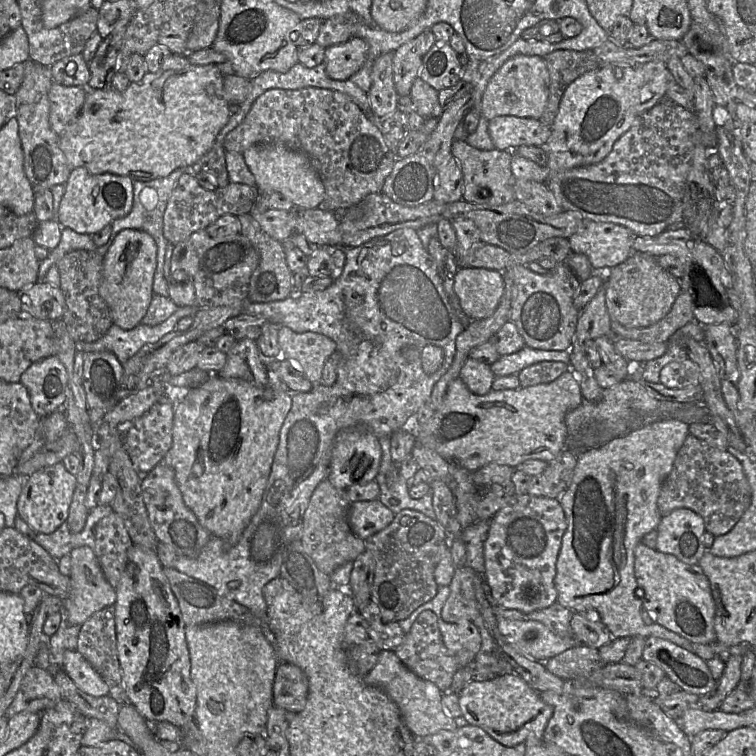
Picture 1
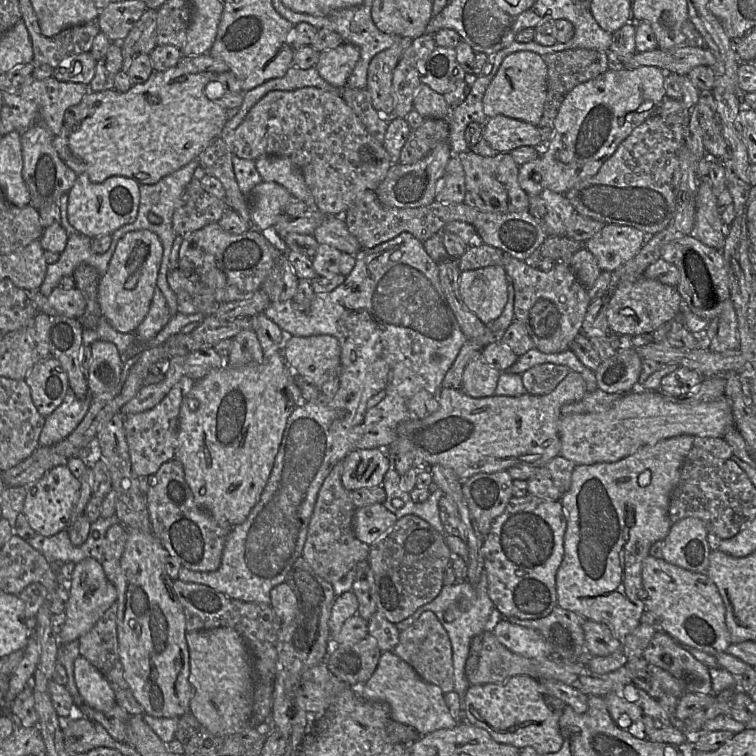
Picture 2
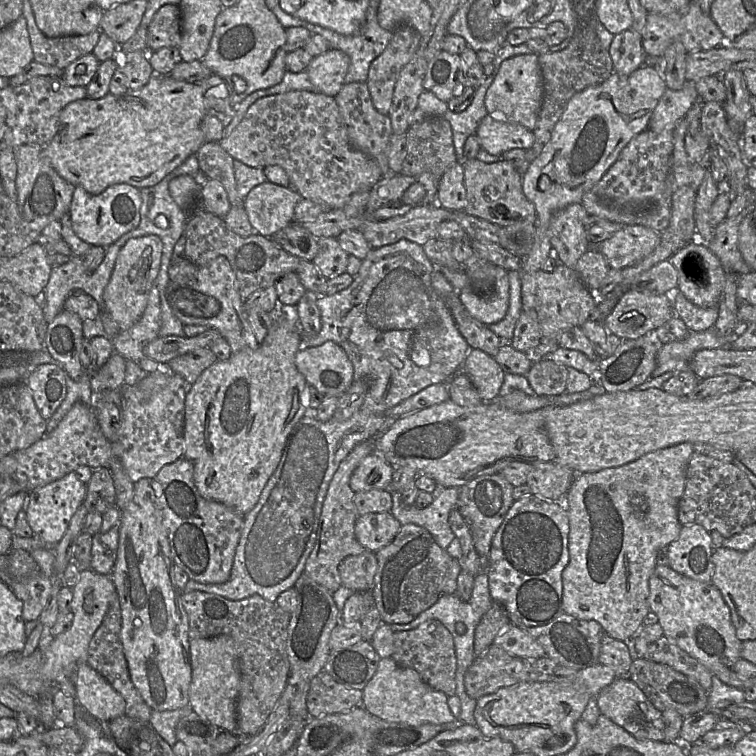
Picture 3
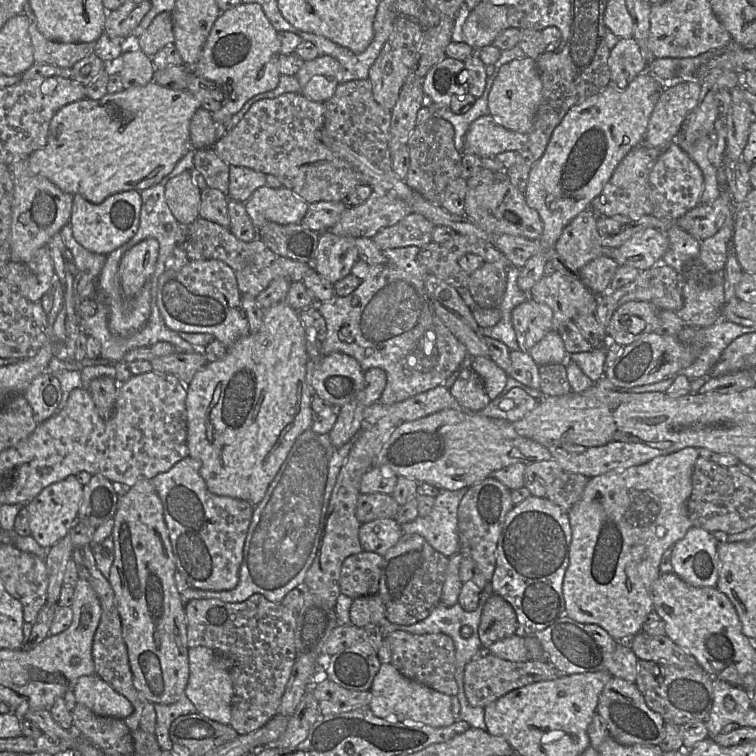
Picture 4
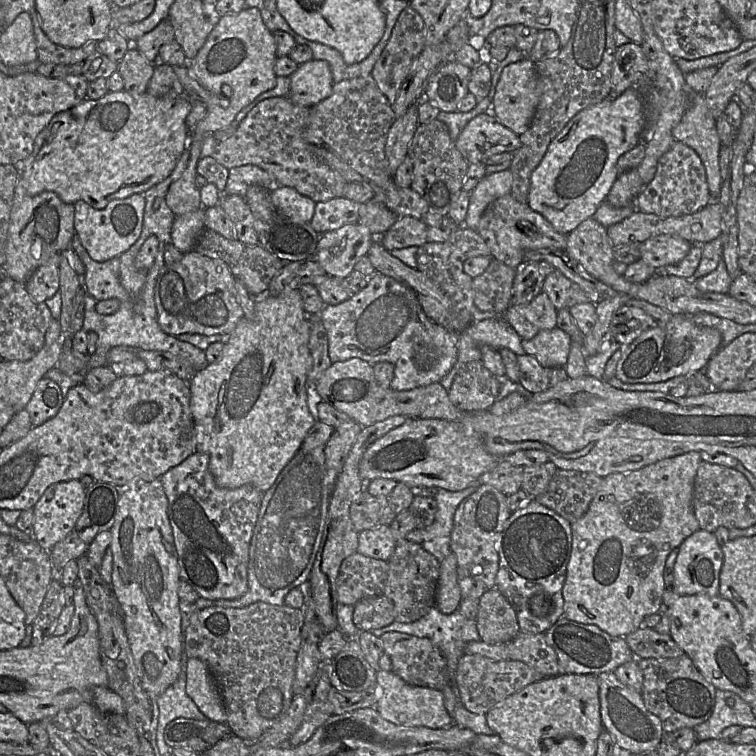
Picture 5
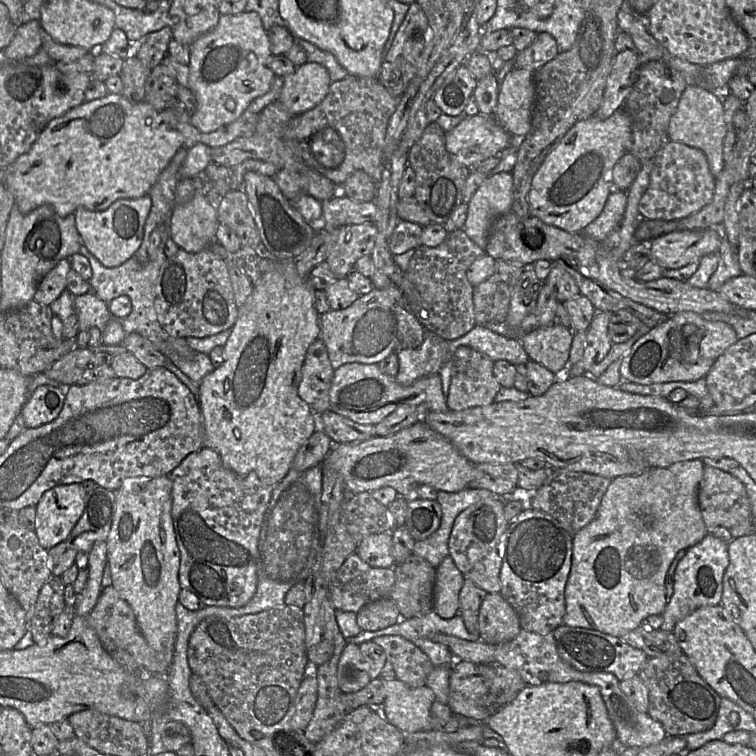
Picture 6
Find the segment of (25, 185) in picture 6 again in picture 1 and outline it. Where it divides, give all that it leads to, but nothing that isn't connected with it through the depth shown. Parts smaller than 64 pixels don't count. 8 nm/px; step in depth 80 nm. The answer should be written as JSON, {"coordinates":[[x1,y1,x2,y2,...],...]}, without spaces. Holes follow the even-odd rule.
{"coordinates":[[173,53,165,60,157,72,147,72,140,81,131,82,128,88,123,92,116,91,111,87,88,90,79,114,68,125,66,130,60,134,59,146,71,168,85,167,92,174,112,173,128,176,140,181,152,181,159,178,165,178,180,168,191,168,191,171,194,173,195,169,197,169,197,162,210,150,217,135,231,117,230,104,223,98,223,77,224,75,214,64,194,65,189,62,186,55],[209,85,214,85,215,95,209,95,207,93,207,87]]}

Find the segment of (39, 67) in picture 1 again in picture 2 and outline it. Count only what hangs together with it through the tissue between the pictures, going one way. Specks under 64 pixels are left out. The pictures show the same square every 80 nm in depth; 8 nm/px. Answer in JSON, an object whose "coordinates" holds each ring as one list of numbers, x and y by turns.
{"coordinates":[[37,122,21,135,22,176,30,193,29,205,38,212,47,205,58,205,58,200,69,193,77,178,77,174,59,157,53,145,54,137,42,122]]}

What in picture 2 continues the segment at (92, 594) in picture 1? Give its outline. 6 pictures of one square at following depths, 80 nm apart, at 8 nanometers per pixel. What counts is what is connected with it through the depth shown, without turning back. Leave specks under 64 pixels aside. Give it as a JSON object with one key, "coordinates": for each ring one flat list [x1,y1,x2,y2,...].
{"coordinates":[[89,557,76,563,69,583,69,598,64,612,66,613,66,620,62,630,56,635,58,646,79,640,97,623,116,600,116,588,107,579,102,565,96,559]]}

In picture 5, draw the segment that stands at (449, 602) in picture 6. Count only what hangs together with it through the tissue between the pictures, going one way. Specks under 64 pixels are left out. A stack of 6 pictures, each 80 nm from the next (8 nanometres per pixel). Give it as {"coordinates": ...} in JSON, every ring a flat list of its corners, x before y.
{"coordinates":[[450,553,440,565,440,576,436,593,436,607,443,614,452,614,460,607,462,600,458,583,456,555]]}

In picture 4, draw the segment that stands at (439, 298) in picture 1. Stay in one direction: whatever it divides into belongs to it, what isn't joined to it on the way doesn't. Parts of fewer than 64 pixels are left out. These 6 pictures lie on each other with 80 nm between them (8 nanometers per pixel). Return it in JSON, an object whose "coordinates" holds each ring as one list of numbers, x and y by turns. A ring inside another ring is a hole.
{"coordinates":[[417,246,383,250,386,263,370,266,366,278,351,294,344,297,335,296,328,302,317,303,327,328,321,347,322,356,340,352,357,360,364,372,371,368,383,369,387,382,378,402,385,405,404,401,441,385,468,356,466,347,434,313,425,287,428,271,417,261,419,250],[426,352,432,360,430,369,420,366,415,358,421,359,421,355,424,356],[311,428,305,430,302,434,298,436,296,441,294,442,291,450,289,451,285,461,281,465,279,471,277,472,275,478,269,485,264,498,260,501,260,503,254,507,254,512,252,516,252,520,248,529,248,533,245,539,244,549,243,549,243,560,239,569,239,582,237,586,232,590,224,590,224,591,208,591,208,590,200,590,194,587,185,590,181,595,181,601,185,606,192,599,202,599,202,598,215,598,219,599,223,602,227,603,240,603,247,600,254,594,261,594,270,602,281,604,284,596,294,589,295,587,301,587,304,585,304,580,306,577,307,570,311,566,313,559,316,555,317,545,319,541,323,542,324,538,324,528,325,528,325,513,328,508,330,496,335,485,338,473,344,464,353,442,348,442,343,446,336,448,332,445,328,434,318,434,314,432]]}

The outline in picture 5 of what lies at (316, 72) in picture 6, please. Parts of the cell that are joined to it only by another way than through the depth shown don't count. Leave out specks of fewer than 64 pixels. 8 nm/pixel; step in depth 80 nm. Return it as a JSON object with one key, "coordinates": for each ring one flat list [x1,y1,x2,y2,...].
{"coordinates":[[311,59,298,66,289,76,287,97,300,106,312,107,332,94,333,76,325,60]]}

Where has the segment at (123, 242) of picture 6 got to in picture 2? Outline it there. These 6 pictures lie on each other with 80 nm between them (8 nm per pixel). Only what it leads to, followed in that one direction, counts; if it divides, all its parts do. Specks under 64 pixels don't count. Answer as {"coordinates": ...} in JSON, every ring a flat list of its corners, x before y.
{"coordinates":[[82,173,77,175,68,193,68,221,80,234,91,239,112,235,120,227,136,220,139,203,139,184,135,180,123,176,111,176,101,183,93,183,87,174]]}

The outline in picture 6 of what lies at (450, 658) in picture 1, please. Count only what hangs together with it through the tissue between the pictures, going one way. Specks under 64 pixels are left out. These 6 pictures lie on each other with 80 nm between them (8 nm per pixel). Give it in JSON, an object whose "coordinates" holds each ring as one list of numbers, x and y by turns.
{"coordinates":[[397,635,379,636,372,641,384,650,398,680,413,688,426,685,434,665,420,648]]}

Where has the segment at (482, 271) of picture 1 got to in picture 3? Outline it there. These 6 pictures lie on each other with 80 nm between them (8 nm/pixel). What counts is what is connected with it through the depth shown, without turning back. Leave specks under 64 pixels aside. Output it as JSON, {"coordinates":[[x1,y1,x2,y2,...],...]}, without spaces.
{"coordinates":[[496,267,495,285,491,294,483,295,467,286,461,290,459,296,468,313,482,324,490,325,501,321,508,309,508,271]]}

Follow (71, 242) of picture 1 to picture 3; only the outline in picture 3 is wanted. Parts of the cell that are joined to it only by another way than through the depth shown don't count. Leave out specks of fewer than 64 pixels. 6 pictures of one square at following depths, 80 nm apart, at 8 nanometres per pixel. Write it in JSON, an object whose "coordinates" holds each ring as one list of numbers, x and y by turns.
{"coordinates":[[127,235,120,237,110,249,106,249,105,256,98,268,92,272,87,271,83,259,72,255,69,260,51,270,49,281,44,290,36,297,41,304,46,322,49,324,64,309,64,303,74,292,85,292,89,294,101,306,103,310,103,292,109,283,113,268,121,248,129,240]]}

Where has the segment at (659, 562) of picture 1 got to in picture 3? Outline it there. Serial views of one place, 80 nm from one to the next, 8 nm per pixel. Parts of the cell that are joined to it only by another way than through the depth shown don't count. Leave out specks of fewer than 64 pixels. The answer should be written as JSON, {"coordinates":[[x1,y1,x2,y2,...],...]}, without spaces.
{"coordinates":[[657,565,649,579,649,608,658,617,664,635,689,655,698,659,707,669,715,664,731,668,741,659,742,641,736,636,731,613,720,590,711,582,703,583,684,576,668,565]]}

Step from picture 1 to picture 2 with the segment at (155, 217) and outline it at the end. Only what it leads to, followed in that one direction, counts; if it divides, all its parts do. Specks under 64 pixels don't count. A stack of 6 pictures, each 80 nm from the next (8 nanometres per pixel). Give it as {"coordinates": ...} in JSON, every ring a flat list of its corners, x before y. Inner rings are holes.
{"coordinates":[[198,159,192,160,187,165,183,166,179,170,175,171,174,173,170,174,169,176,166,176,162,178,159,182,156,184,146,185,146,184,139,184,139,190,140,190,140,203,138,208,138,214,137,218,133,223,126,224,119,229,117,229,112,234,112,239,110,246,116,246,118,241,128,232,132,231,138,231,138,230,148,230,153,233,155,233,163,247,163,254,162,254,162,260,160,265,160,270,158,272,157,277,157,287,160,289,164,297,166,298,170,314,174,316,176,313,178,313,177,310,177,296,175,293,171,290,168,280,167,280,167,272,169,269,169,260,170,260,170,253,173,246,173,242,176,238,176,233,173,230,172,227,172,221,173,221,173,214,175,209,180,203,181,196,188,185,188,183,191,181,194,175,194,171,199,166],[152,213,156,216,161,218,160,224,153,224,149,221,148,215]]}

